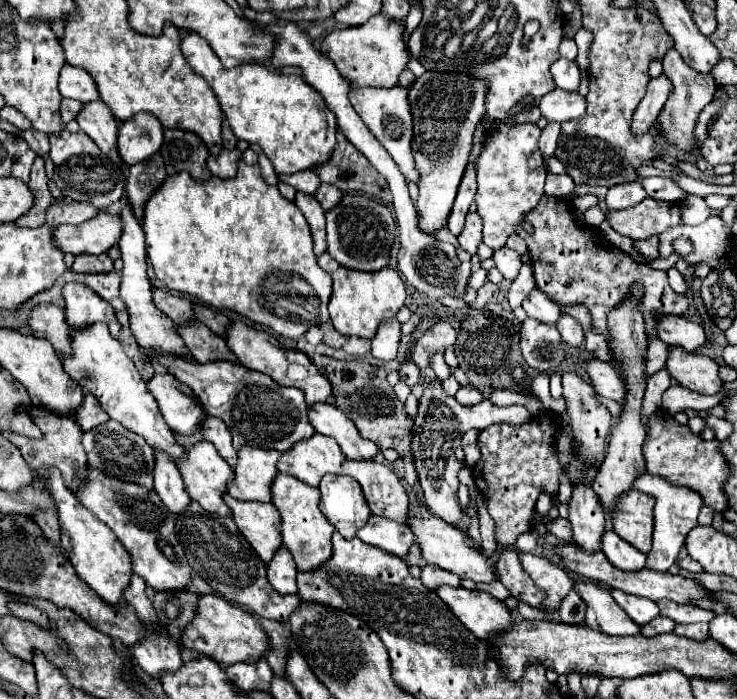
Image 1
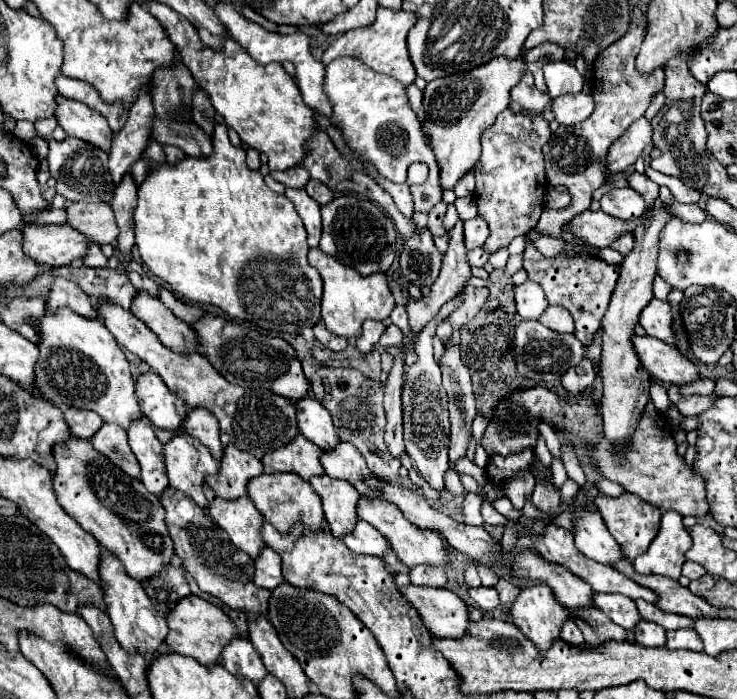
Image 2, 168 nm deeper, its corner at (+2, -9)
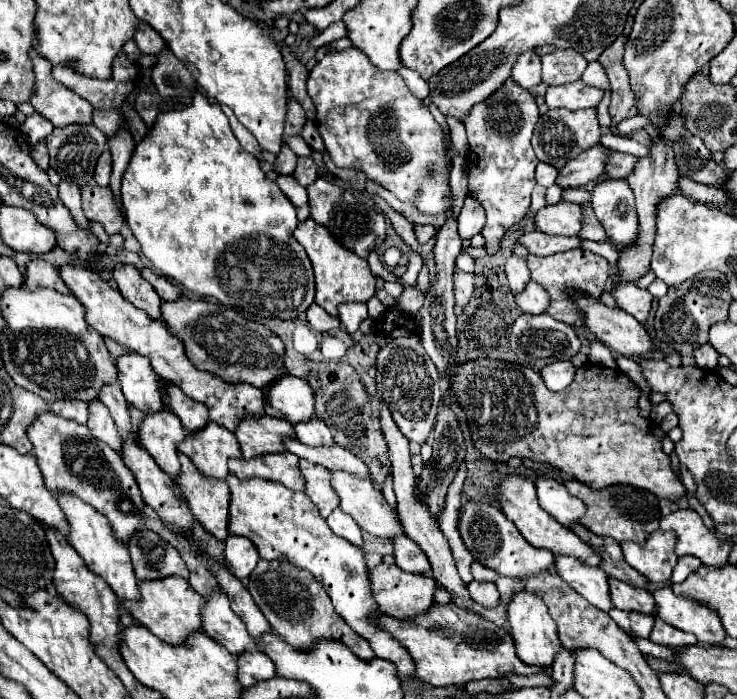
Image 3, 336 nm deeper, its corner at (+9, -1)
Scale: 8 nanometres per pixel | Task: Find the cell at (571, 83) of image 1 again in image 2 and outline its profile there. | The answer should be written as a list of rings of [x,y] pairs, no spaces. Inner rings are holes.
[[[553,62],[545,68],[545,82],[549,88],[549,96],[557,98],[561,94],[577,94],[583,90],[585,78],[579,74],[579,70],[571,62]]]

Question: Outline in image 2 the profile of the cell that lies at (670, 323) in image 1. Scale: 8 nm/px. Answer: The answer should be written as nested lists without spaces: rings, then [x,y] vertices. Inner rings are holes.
[[[653,298],[641,312],[639,324],[653,338],[659,338],[667,344],[675,344],[675,334],[671,330],[671,306],[663,300]]]

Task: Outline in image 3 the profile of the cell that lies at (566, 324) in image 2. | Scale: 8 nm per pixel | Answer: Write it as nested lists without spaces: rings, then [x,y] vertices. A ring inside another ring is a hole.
[[[530,282],[528,288],[520,296],[516,296],[516,304],[526,314],[546,314],[548,306],[550,306],[550,296],[540,284]]]

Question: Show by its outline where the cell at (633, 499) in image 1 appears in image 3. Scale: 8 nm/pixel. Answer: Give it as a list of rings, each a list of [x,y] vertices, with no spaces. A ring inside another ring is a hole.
[[[570,480],[564,482],[564,486],[568,488],[568,492],[576,498],[580,498],[586,504],[586,514],[582,524],[592,530],[596,536],[602,538],[614,538],[616,542],[624,542],[624,540],[632,540],[636,544],[644,544],[648,534],[658,530],[660,524],[660,508],[658,508],[658,498],[646,490],[640,488],[632,488],[632,486],[610,486],[604,490],[592,490],[590,486]]]

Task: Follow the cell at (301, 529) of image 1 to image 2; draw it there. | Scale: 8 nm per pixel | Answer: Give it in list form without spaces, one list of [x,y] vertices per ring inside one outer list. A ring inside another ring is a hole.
[[[289,472],[277,474],[259,474],[247,482],[247,496],[255,504],[255,508],[275,526],[279,532],[287,532],[295,522],[307,524],[311,530],[317,530],[323,522],[323,508],[317,492],[309,482],[299,480],[299,476]]]

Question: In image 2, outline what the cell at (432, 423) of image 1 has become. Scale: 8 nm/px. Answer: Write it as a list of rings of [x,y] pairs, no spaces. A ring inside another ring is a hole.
[[[459,298],[443,304],[439,314],[419,332],[415,354],[417,362],[405,366],[405,384],[403,384],[403,428],[405,428],[405,446],[407,454],[413,458],[415,468],[421,472],[425,482],[437,492],[443,490],[443,474],[449,468],[447,448],[449,448],[449,412],[447,412],[447,394],[441,386],[441,370],[433,358],[433,336],[437,322],[445,320],[457,306]]]

